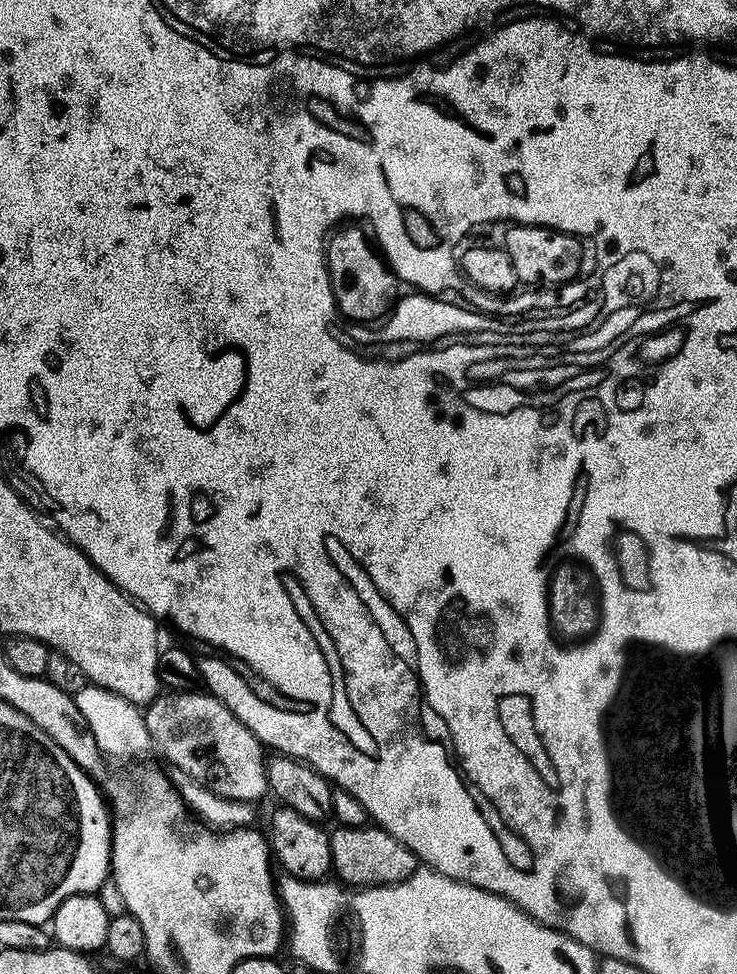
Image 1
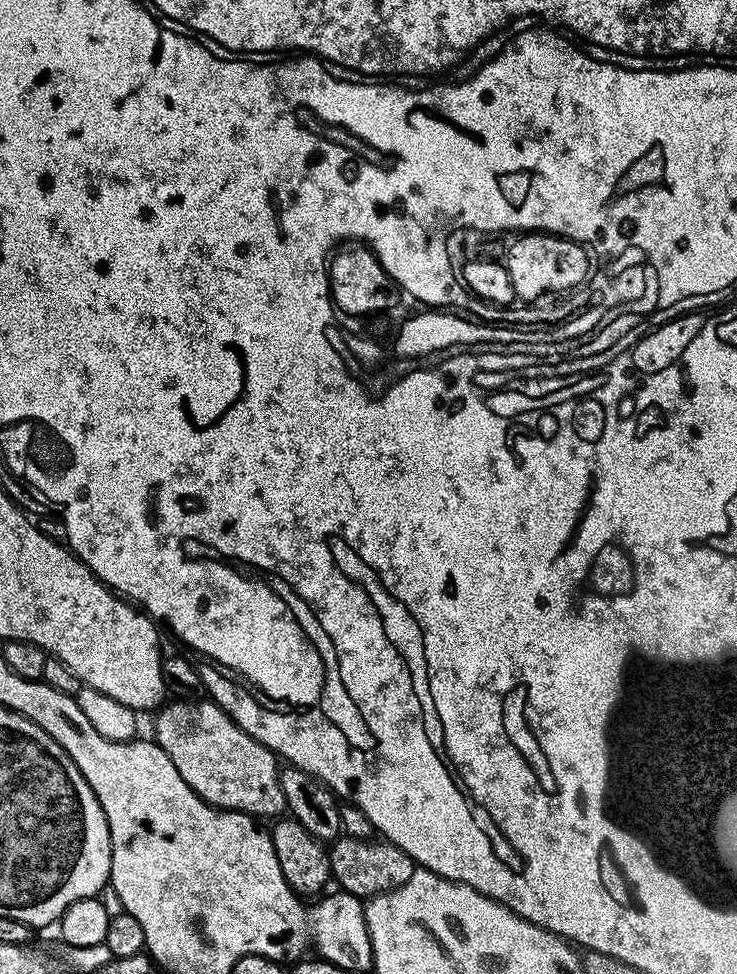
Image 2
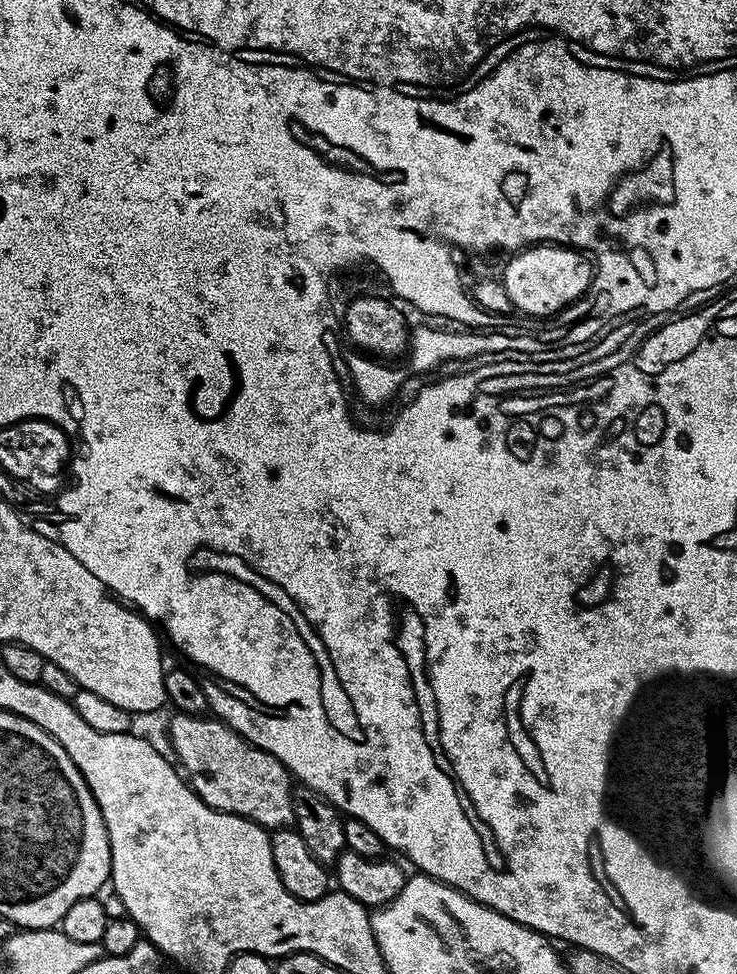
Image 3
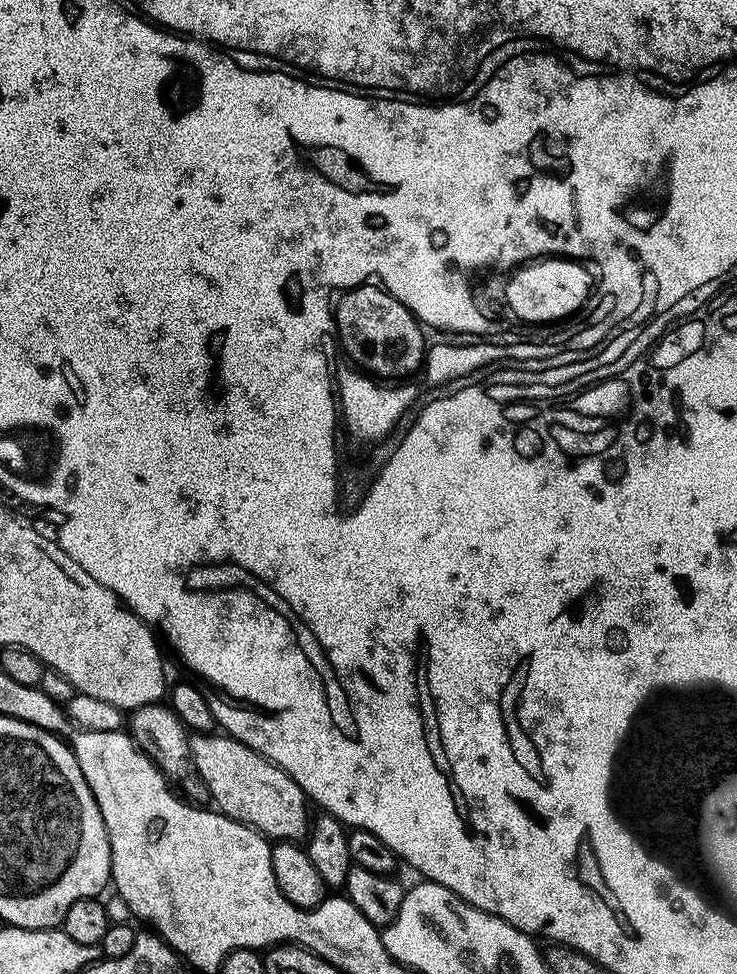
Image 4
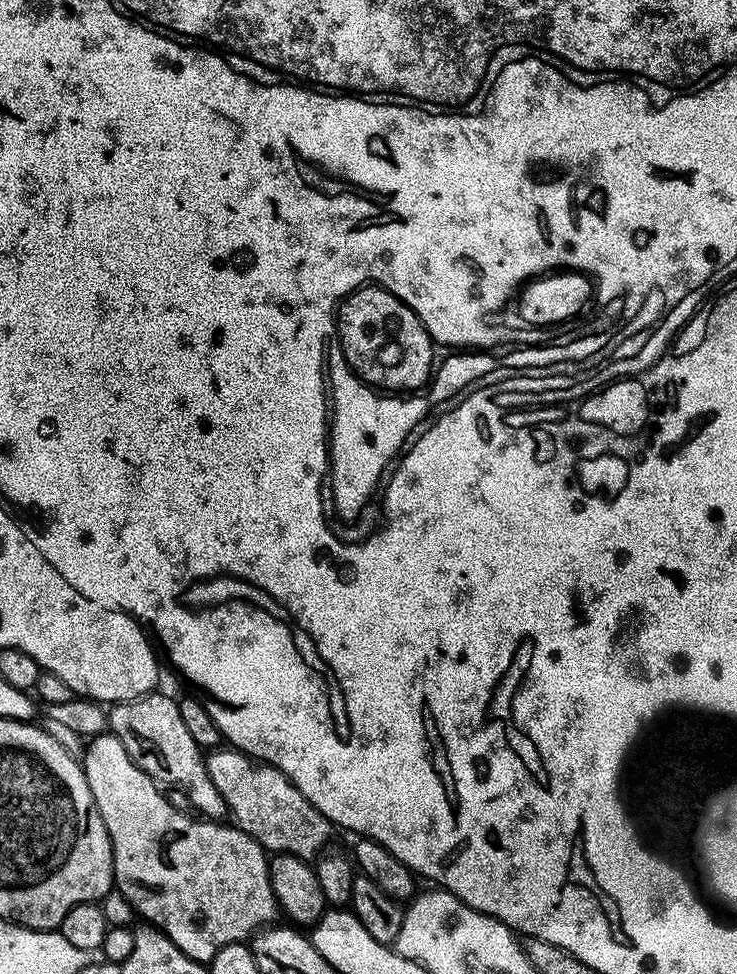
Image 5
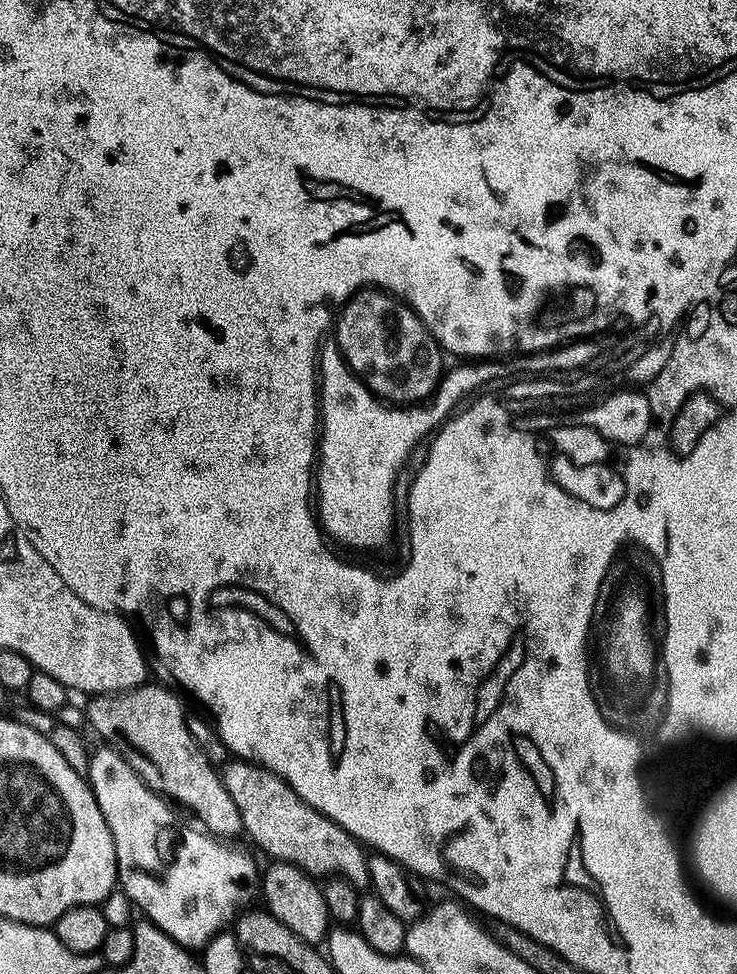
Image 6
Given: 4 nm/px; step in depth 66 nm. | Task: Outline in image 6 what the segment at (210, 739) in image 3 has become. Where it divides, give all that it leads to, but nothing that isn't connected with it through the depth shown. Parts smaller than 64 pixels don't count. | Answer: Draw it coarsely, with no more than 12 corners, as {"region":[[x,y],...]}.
{"region":[[239,758],[222,779],[272,860],[369,887],[365,845],[281,776]]}

